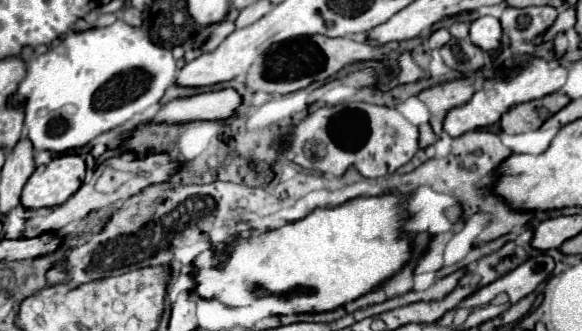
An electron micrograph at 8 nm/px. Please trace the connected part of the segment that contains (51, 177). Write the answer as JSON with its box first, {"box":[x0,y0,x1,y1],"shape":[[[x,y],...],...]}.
{"box":[22,154,86,210],"shape":[[[64,154],[38,166],[22,190],[22,206],[30,210],[64,204],[84,182],[86,164],[80,156]]]}

